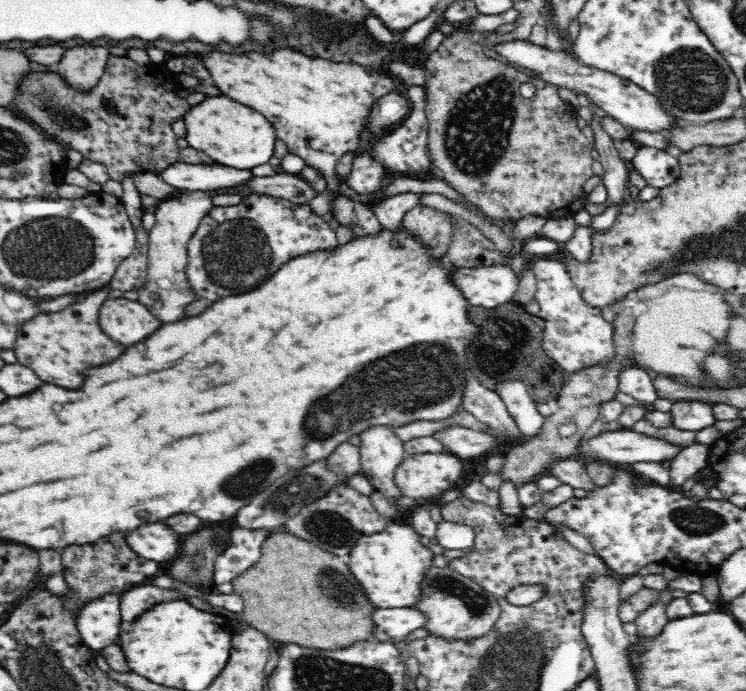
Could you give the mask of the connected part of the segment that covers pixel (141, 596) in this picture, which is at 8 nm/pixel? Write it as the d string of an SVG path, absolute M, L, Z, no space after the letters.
M140 586L124 591L120 597L120 612L124 620L134 620L136 616L140 616L142 612L146 612L148 608L160 604L160 602L168 602L170 598L180 600L180 596L174 596L170 592L175 592L173 589L156 588L156 586Z

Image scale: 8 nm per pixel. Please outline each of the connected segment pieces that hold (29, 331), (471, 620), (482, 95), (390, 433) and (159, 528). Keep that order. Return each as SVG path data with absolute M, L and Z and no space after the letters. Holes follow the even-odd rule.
M110 284L104 285L92 291L88 300L80 304L66 306L62 312L54 314L38 314L24 322L24 326L20 326L20 334L16 334L14 346L18 362L32 368L44 382L56 382L56 386L80 386L80 382L84 382L86 368L116 360L124 352L124 346L112 342L96 322L98 308L110 296L111 289Z
M434 565L425 568L422 580L420 580L420 596L409 607L424 615L425 621L421 628L426 630L429 636L440 640L458 640L461 644L478 640L478 638L482 638L487 632L490 632L502 612L498 597L494 597L488 590L484 590L482 586L476 584L473 580L450 570L447 566L438 567Z
M456 30L445 36L424 65L428 123L426 148L431 164L469 204L493 220L516 223L526 216L540 216L546 220L573 218L587 205L576 202L582 200L582 186L578 184L595 176L592 164L597 156L592 140L576 126L576 108L560 99L558 88L536 76L526 76L501 57L486 58L482 42L487 35ZM526 82L536 87L532 98L520 95L520 86Z
M371 426L361 432L361 470L368 477L374 490L389 499L400 495L394 482L395 468L406 457L404 443L396 435L394 427Z
M164 524L140 526L126 536L127 545L132 552L140 558L158 563L170 561L176 556L181 538Z

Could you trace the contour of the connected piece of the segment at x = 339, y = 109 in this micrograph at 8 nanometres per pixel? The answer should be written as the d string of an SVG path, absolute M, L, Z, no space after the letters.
M278 48L270 54L266 52L244 52L244 54L226 54L226 52L204 52L200 54L200 62L210 72L214 86L228 98L246 104L254 108L256 112L264 114L272 126L276 128L276 138L285 142L290 154L302 157L305 166L313 168L322 175L326 183L327 192L331 194L331 205L329 213L332 216L333 224L345 226L352 231L353 238L368 238L378 236L382 232L382 223L376 217L376 213L364 204L340 191L342 185L336 171L336 163L344 153L354 151L358 134L366 122L366 116L372 108L372 104L380 98L394 91L394 77L382 77L369 70L364 65L352 62L348 64L336 64L328 60L312 60L296 50L290 48Z

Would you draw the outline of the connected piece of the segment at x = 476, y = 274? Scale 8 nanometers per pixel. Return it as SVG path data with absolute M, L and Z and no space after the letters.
M510 261L506 266L484 266L482 268L456 267L449 274L451 283L459 290L464 297L468 307L480 307L491 309L505 302L512 300L518 282L510 268Z

